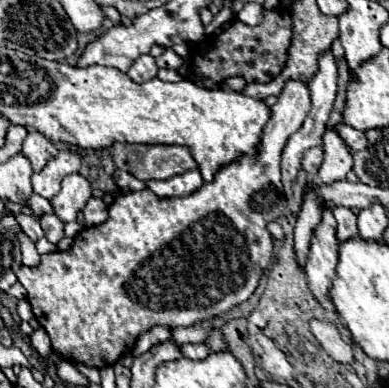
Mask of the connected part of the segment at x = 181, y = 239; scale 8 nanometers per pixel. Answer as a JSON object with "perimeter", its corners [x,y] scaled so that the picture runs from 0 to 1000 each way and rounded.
{"perimeter":[[[738,209],[728,240],[717,245],[712,265],[697,276],[697,302],[681,317],[671,363],[661,374],[661,394],[650,399],[620,399],[609,415],[594,415],[589,425],[568,430],[553,451],[553,461],[542,472],[522,472],[517,487],[506,487],[506,497],[491,497],[486,508],[445,508],[445,513],[424,513],[424,508],[404,508],[398,497],[383,497],[383,487],[368,492],[332,492],[326,503],[301,508],[285,534],[280,534],[280,564],[260,580],[239,580],[239,585],[213,585],[198,611],[188,616],[188,631],[172,647],[136,647],[121,657],[105,657],[105,673],[95,688],[69,688],[54,683],[54,693],[44,698],[44,719],[49,729],[69,745],[69,771],[80,781],[80,796],[90,807],[90,822],[100,827],[100,838],[121,853],[126,874],[131,874],[131,894],[136,905],[167,925],[167,930],[188,930],[188,936],[213,936],[213,941],[234,941],[234,946],[270,946],[270,941],[290,941],[301,936],[316,915],[337,910],[347,894],[347,879],[357,863],[368,863],[373,853],[383,853],[398,838],[429,838],[429,843],[486,843],[506,827],[568,812],[594,802],[604,786],[635,776],[666,719],[676,714],[676,698],[692,688],[697,662],[702,662],[702,616],[686,595],[686,580],[707,564],[717,564],[733,544],[733,508],[728,508],[728,477],[722,477],[722,436],[717,436],[717,415],[722,415],[722,389],[733,379],[733,363],[779,322],[779,307],[789,302],[799,276],[799,250],[794,250],[794,224],[774,209]]]}

